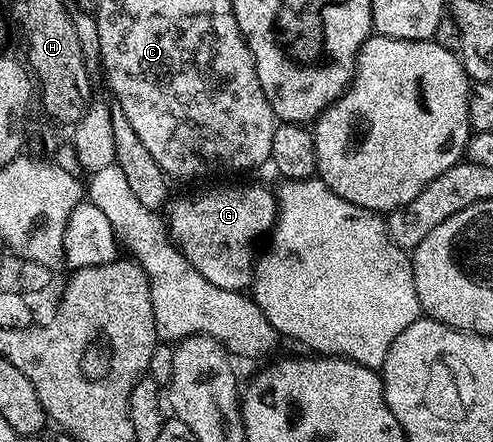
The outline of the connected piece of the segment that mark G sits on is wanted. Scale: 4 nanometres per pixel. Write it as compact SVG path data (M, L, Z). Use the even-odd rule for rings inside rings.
M251 183L248 187L215 187L173 203L170 204L170 237L185 259L218 288L246 292L251 286L257 258L257 251L251 246L275 226L276 192Z

